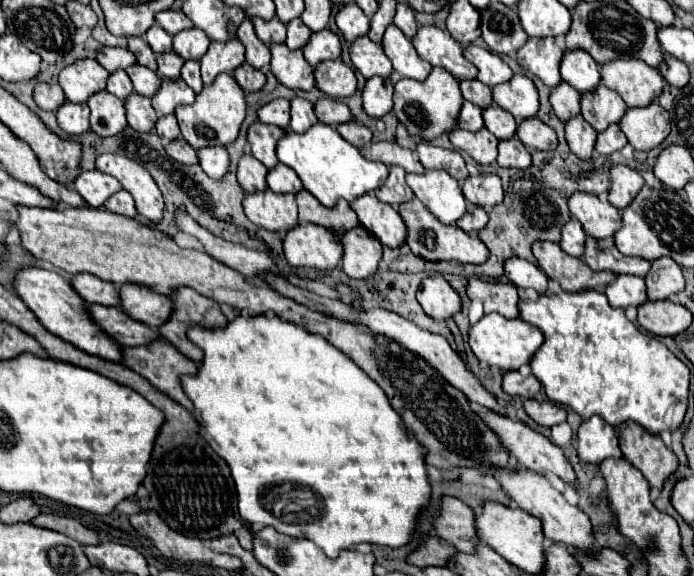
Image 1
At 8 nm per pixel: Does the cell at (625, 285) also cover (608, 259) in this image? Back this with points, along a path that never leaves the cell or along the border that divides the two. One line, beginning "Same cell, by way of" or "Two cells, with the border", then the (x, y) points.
Two cells, with the border (617, 275), (627, 274), (645, 278)

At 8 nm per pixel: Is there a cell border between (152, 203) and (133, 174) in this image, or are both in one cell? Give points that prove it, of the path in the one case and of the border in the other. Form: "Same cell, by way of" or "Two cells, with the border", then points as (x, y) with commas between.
Same cell, by way of (133, 185)

